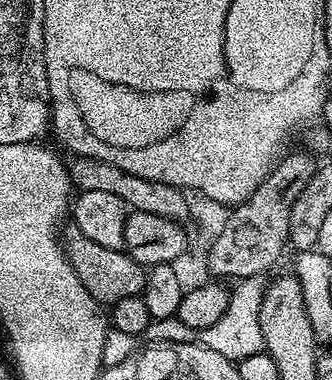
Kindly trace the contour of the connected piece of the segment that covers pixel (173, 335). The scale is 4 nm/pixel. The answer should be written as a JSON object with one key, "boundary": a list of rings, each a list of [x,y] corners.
{"boundary":[[[250,276],[239,281],[240,284],[235,289],[231,289],[226,314],[214,322],[214,326],[206,326],[197,329],[186,326],[178,317],[153,320],[149,324],[147,337],[151,343],[169,343],[169,344],[191,344],[197,339],[202,346],[210,350],[215,350],[217,354],[222,354],[222,358],[239,362],[250,358],[254,354],[264,351],[264,339],[262,338],[262,326],[260,325],[260,311],[262,310],[262,300],[266,289],[265,281],[260,276]]]}

